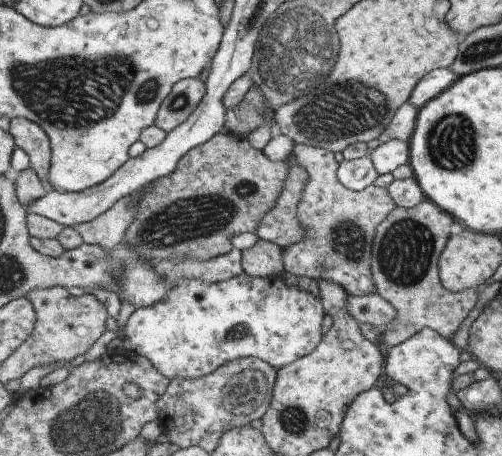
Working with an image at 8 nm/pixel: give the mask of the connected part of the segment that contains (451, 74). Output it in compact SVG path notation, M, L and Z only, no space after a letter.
M451 68L435 70L415 86L408 102L421 109L426 103L445 92L458 79L458 75Z

